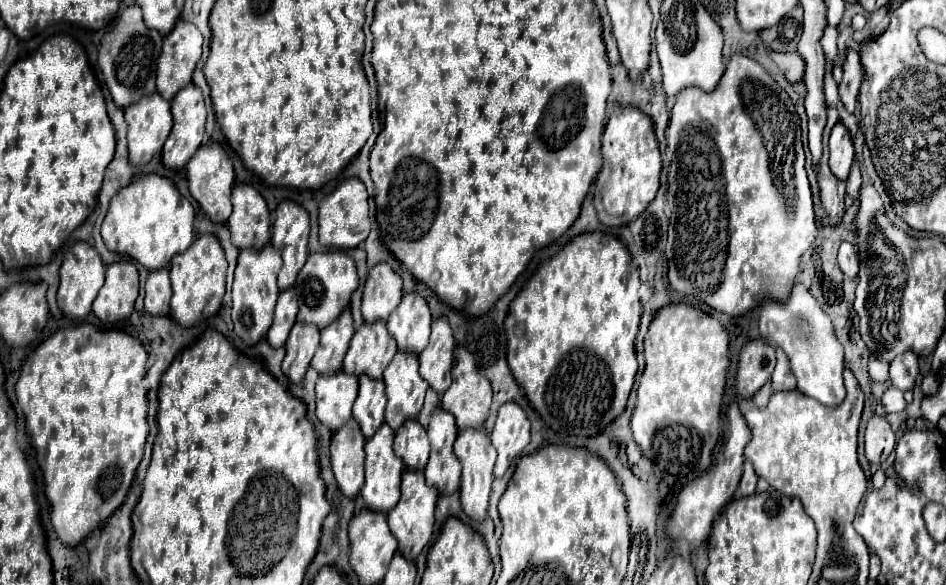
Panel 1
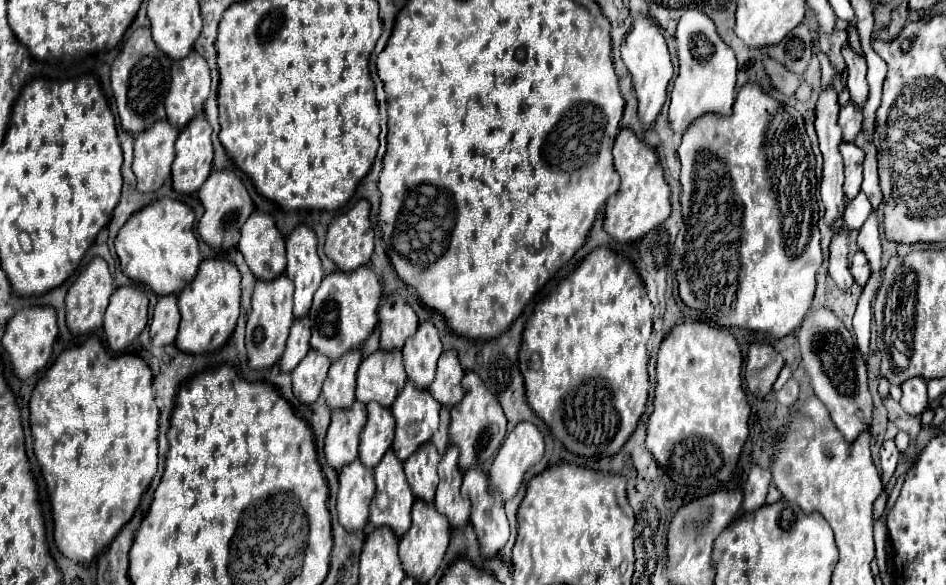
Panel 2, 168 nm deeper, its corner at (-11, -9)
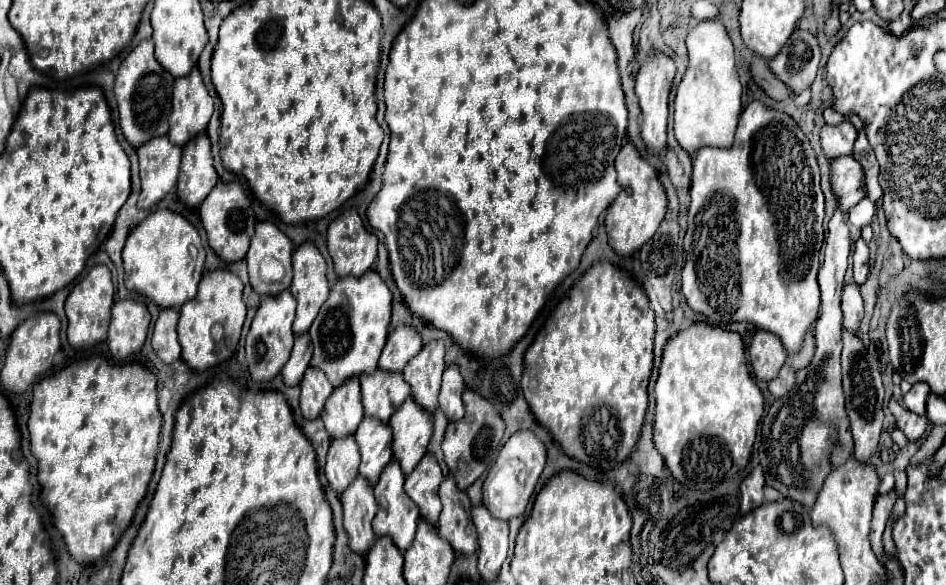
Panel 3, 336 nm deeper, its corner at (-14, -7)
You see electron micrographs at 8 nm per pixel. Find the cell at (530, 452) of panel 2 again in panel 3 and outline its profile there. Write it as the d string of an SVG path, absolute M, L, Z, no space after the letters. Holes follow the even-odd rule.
M530 430L510 436L484 480L482 504L490 510L490 514L494 514L500 520L522 516L526 512L530 496L534 494L534 488L538 484L544 466L546 466L546 446Z

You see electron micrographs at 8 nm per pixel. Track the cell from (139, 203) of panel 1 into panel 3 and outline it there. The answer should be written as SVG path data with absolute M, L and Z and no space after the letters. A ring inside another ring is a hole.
M158 210L150 214L144 222L140 222L134 228L134 234L130 234L130 238L126 240L122 258L124 258L124 270L126 270L126 276L124 276L126 288L146 296L160 308L180 308L184 302L194 298L198 292L198 282L204 272L204 248L202 248L196 228L176 212Z

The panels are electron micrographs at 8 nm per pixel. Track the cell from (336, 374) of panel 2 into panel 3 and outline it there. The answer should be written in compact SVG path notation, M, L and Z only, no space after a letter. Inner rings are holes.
M350 378L350 382L336 388L326 402L320 418L332 440L354 434L364 418L360 402L360 380Z

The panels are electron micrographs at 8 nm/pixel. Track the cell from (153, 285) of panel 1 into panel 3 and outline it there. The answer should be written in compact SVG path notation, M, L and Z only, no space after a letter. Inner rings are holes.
M166 308L160 312L160 318L154 326L152 348L164 364L172 364L180 358L180 344L176 338L176 324L178 324L178 310Z

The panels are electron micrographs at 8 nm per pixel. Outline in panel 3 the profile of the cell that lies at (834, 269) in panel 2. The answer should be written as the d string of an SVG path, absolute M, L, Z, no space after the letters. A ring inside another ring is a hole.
M850 284L844 288L842 312L844 312L844 328L856 334L864 318L864 306L862 306L862 298L858 292L858 284Z

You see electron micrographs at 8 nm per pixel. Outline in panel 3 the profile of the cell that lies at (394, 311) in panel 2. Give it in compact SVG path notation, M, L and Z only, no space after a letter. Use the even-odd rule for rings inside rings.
M398 326L390 332L378 366L386 372L402 372L418 350L422 350L420 334L412 326Z

